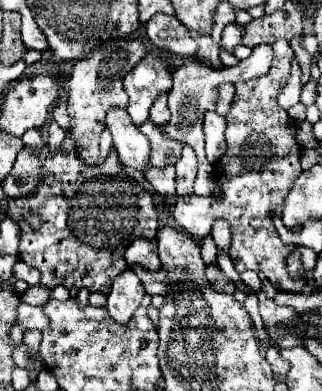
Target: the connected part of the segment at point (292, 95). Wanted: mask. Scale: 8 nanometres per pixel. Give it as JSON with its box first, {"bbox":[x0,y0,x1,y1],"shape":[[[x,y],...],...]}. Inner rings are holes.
{"bbox":[279,57,301,109],"shape":[[[294,57],[291,63],[291,73],[289,73],[289,79],[287,83],[283,85],[281,93],[279,93],[279,105],[283,109],[289,109],[293,107],[295,103],[299,103],[299,95],[301,95],[301,67]]]}

